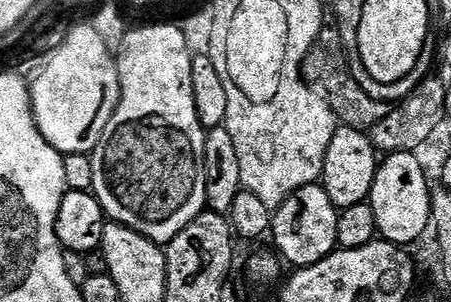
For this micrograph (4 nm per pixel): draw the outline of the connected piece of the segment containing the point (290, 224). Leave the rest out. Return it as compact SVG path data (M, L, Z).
M314 184L299 188L272 215L271 237L276 253L290 262L290 267L314 266L319 260L338 249L337 216L339 208L327 196L324 185Z

